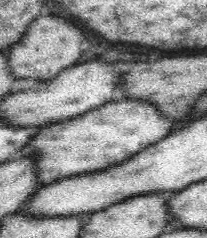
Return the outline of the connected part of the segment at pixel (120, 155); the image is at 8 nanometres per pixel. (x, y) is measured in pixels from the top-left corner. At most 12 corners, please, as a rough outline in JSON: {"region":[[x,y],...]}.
{"region":[[121,96],[23,152],[50,185],[122,165],[177,120]]}

